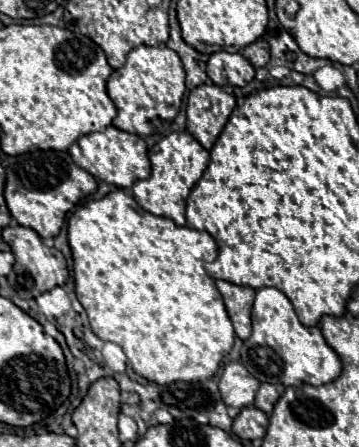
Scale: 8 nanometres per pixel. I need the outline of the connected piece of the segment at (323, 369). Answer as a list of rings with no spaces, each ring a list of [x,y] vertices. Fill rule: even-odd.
[[[274,287],[256,289],[252,307],[252,335],[244,341],[240,349],[242,365],[262,383],[282,383],[284,387],[300,387],[304,383],[324,385],[334,381],[342,363],[334,349],[324,341],[318,327],[306,327],[294,313],[288,297]]]

